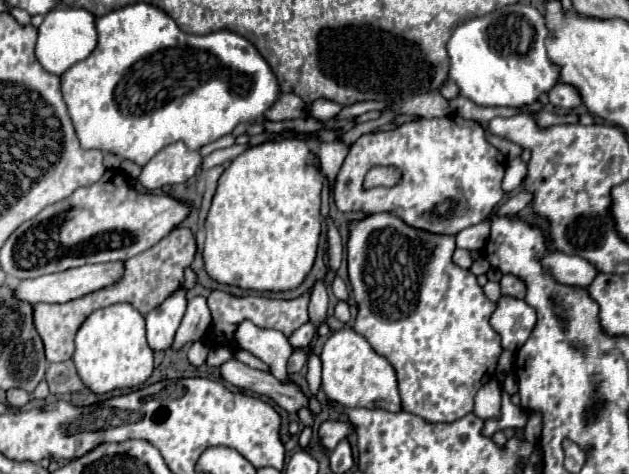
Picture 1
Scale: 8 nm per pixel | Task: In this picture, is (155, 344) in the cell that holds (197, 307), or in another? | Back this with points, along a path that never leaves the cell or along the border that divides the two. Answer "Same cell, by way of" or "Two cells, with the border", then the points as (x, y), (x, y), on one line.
Two cells, with the border (173, 347), (175, 335), (181, 324), (182, 318), (186, 313), (186, 308), (190, 296)

